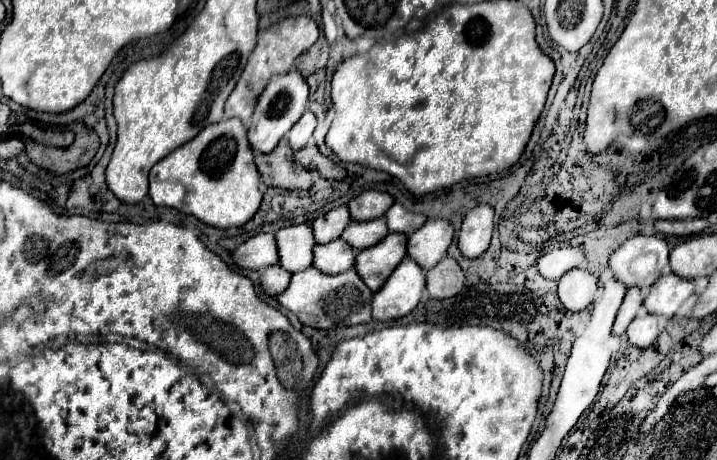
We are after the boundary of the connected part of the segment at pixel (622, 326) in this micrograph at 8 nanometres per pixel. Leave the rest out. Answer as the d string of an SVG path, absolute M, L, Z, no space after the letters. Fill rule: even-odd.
M629 287L627 295L625 295L625 301L623 301L623 305L617 313L617 319L615 319L615 325L613 325L613 335L623 335L625 333L629 323L637 317L637 313L641 309L641 303L643 303L643 293L637 287Z

